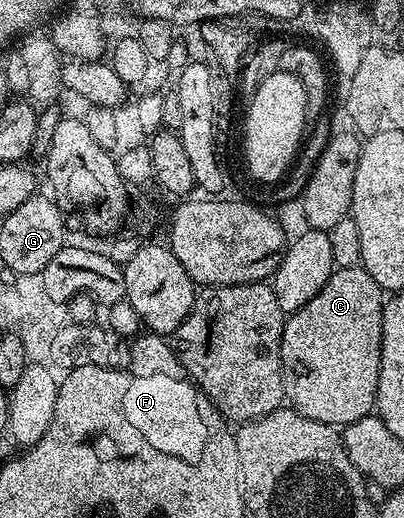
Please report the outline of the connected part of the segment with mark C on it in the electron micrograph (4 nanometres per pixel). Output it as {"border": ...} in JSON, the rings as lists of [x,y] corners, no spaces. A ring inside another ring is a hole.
{"border":[[[363,267],[336,269],[326,287],[285,320],[280,344],[284,396],[297,413],[343,427],[375,410],[385,300],[385,290]]]}

